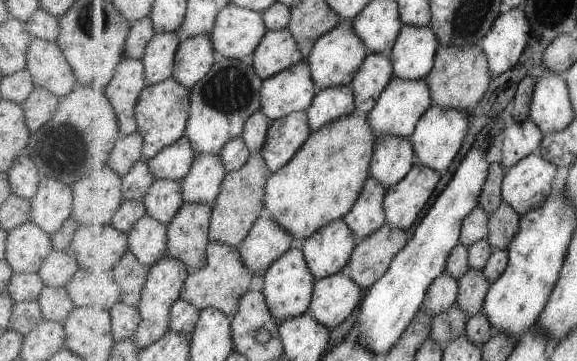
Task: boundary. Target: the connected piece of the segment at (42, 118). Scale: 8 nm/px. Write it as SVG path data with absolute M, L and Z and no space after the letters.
M34 87L28 97L20 104L24 125L30 132L42 127L54 113L59 97L45 89Z

